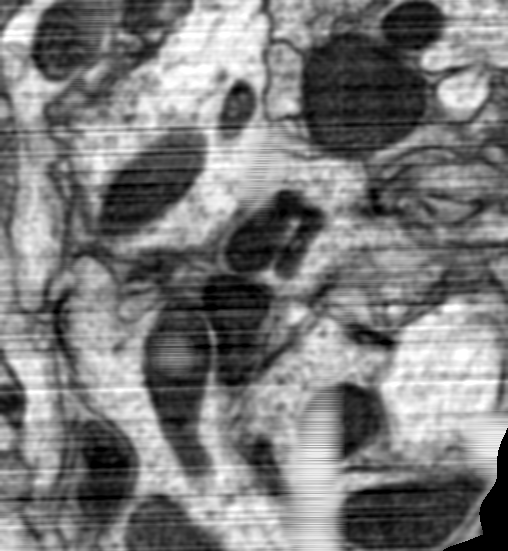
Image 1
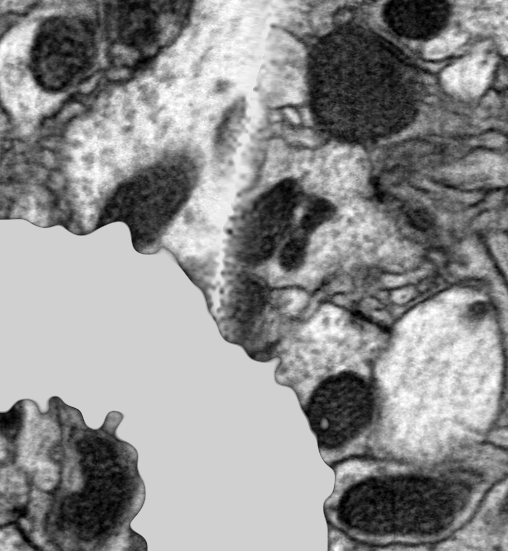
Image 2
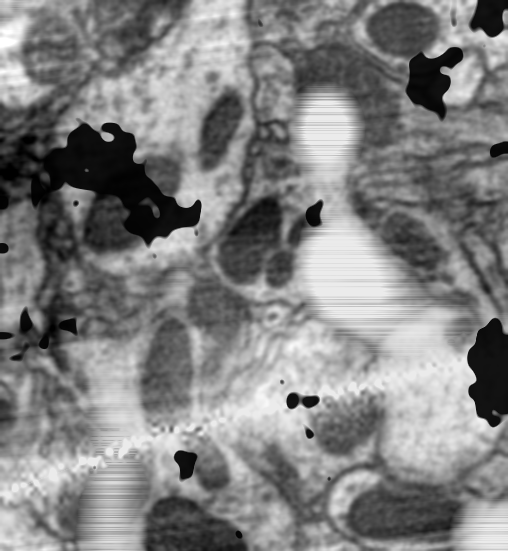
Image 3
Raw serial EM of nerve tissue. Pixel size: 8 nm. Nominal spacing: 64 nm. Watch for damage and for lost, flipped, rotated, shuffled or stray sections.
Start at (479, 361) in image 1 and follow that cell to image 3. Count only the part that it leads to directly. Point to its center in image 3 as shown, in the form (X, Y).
(446, 387)

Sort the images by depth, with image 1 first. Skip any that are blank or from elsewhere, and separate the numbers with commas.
1, 2, 3

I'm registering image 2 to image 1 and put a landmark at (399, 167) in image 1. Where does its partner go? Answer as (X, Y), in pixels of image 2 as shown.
(402, 155)

